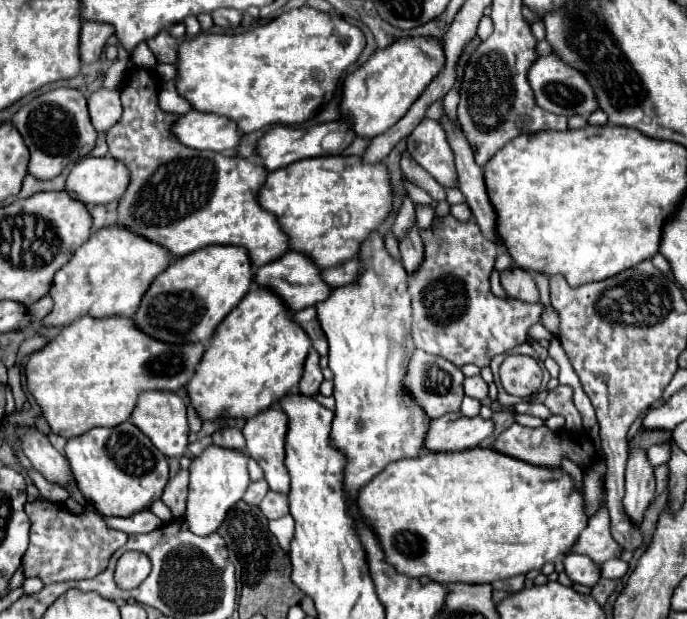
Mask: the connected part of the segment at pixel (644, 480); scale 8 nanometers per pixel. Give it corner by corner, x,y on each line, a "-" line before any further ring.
631,450
627,472
625,472
625,498
623,508
625,514
633,520
633,524
641,524
645,510
655,498
655,478
653,468
647,462
643,450

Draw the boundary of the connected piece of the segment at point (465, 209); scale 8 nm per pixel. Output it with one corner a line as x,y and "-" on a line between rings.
466,203
452,205
450,207
450,214
461,222
467,222
467,220
470,219
470,216
472,216
472,212

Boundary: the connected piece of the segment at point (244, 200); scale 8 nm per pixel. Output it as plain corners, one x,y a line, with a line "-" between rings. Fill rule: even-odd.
135,66
127,70
125,82
127,84
121,90
123,116
115,126
107,130
109,154
129,168
129,178
131,178
125,194
119,200
117,226
127,228
137,236
143,236
145,240
163,246
171,254
171,258
187,256
211,244
231,244
231,246
243,246
249,254
251,266
259,268
285,254
289,250
289,242
285,240
285,234
279,230
277,218
265,212
257,204
257,188
261,188
267,176
265,168
255,166
253,162
239,156
223,156
219,152
191,150
185,148
183,144
177,144
177,138
171,136
169,132
177,114
167,114
157,106
159,78
155,70
145,70

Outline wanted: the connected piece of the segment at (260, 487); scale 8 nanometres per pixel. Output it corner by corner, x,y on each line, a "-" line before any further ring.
265,480
251,482
251,484
247,486
247,490
245,490
245,496
243,496
243,500
245,500
247,504
251,504
251,506
257,506
257,504
263,500
265,492
269,492
269,486
265,484

